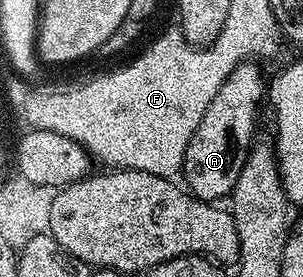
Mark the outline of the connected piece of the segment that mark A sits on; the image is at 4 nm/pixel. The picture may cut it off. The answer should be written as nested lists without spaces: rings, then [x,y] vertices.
[[[247,61],[236,65],[236,69],[228,73],[224,85],[220,85],[220,93],[212,97],[212,105],[208,105],[208,110],[204,112],[200,125],[196,125],[196,133],[192,133],[192,141],[188,141],[180,175],[181,178],[186,178],[185,186],[197,199],[225,200],[236,185],[236,177],[240,177],[240,169],[244,169],[246,153],[256,138],[254,122],[258,119],[258,106],[261,103],[263,106],[264,103],[264,79],[262,83],[262,71],[256,64],[257,62]]]

